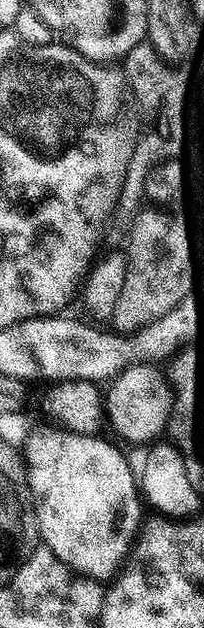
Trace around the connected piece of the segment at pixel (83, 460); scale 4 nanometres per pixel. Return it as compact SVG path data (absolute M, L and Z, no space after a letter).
M54 425L51 426L43 426L40 430L33 431L32 434L28 436L27 443L23 446L23 452L21 448L21 458L26 466L25 486L31 489L31 494L35 497L35 522L39 525L40 536L43 537L42 545L46 547L46 549L52 550L55 555L60 558L66 566L70 566L76 574L86 574L88 578L96 580L104 580L103 578L107 577L107 579L110 579L123 564L133 544L137 529L141 524L141 517L139 518L139 502L141 506L141 498L137 493L137 481L131 475L124 451L122 450L121 452L113 443L106 442L103 436L75 434L72 430L56 428Z

